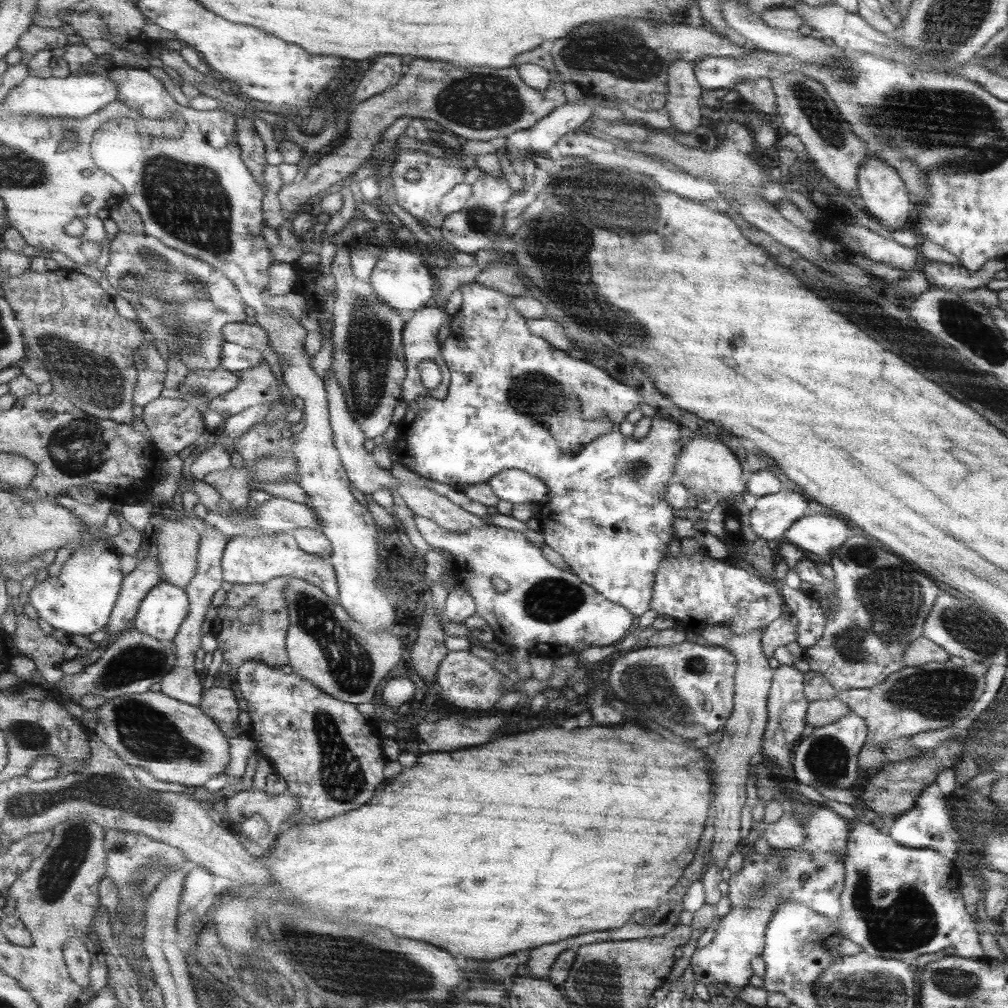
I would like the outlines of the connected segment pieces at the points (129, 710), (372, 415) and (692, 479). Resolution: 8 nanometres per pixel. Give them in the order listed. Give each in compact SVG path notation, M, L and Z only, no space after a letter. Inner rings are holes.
M159 692L126 694L107 702L97 710L98 723L93 733L117 751L131 766L141 767L163 782L177 782L185 787L203 786L207 780L226 772L232 761L230 738L221 730L217 721L200 706L181 702Z
M349 248L338 249L331 263L334 276L335 310L332 336L334 352L332 371L345 390L349 412L364 430L367 438L377 438L393 425L393 412L401 402L408 374L406 362L397 360L406 320L375 292L370 279L360 280L353 274Z
M701 435L686 438L686 442L677 455L676 468L671 482L683 484L696 498L705 496L710 503L717 503L720 500L732 502L732 500L742 498L746 493L746 486L740 479L741 466L732 450L727 448L727 444L713 442L711 438Z

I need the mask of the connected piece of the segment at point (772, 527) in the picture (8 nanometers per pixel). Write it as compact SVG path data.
M779 490L756 499L749 513L750 527L759 538L775 541L806 511L807 501L801 493Z

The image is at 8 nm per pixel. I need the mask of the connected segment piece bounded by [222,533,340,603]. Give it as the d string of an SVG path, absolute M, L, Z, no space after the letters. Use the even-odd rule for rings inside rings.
M263 533L253 537L245 535L233 537L227 543L222 569L225 582L231 582L232 585L265 584L277 577L299 577L321 587L321 590L324 590L329 598L340 603L340 586L333 563L320 555L309 554L308 551L303 550L296 541L295 533Z

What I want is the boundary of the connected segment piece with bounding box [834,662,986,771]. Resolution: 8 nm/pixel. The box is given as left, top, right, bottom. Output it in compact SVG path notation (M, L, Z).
M928 662L919 666L903 666L869 688L853 687L836 692L834 697L846 704L850 712L866 724L866 737L858 754L858 768L866 771L886 764L881 743L957 725L961 718L971 712L984 691L985 671L986 666L978 662L964 662L960 668L951 667L949 662Z

